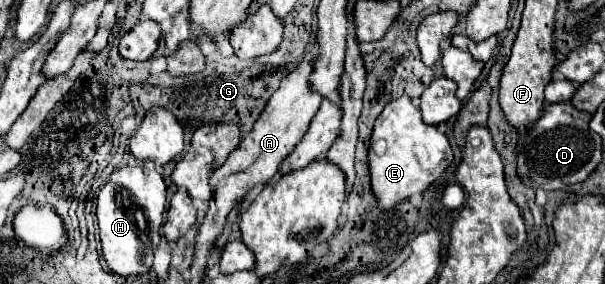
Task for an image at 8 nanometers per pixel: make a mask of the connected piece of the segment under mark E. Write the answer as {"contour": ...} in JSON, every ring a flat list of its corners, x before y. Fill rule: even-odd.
{"contour":[[404,95,390,101,374,123,368,151,370,187,378,207,390,209,414,193,424,193,426,187,446,171,452,159,454,155,446,135,422,121,420,109,412,105,410,97]]}

